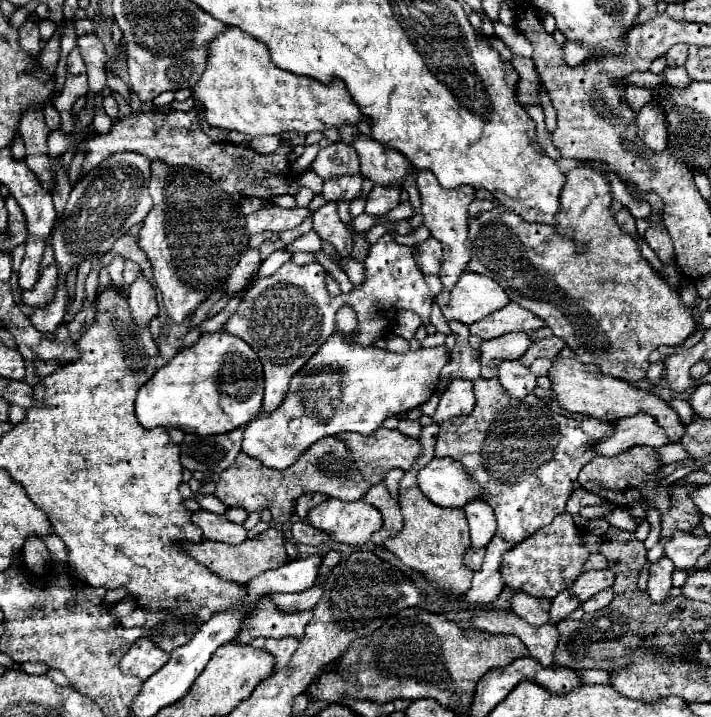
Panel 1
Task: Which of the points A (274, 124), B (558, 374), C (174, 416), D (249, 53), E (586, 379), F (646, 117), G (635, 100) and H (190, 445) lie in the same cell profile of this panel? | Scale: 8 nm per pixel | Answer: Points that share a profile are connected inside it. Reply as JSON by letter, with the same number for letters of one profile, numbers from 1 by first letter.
{"A":1,"B":2,"C":3,"D":1,"E":2,"F":4,"G":5,"H":6}

